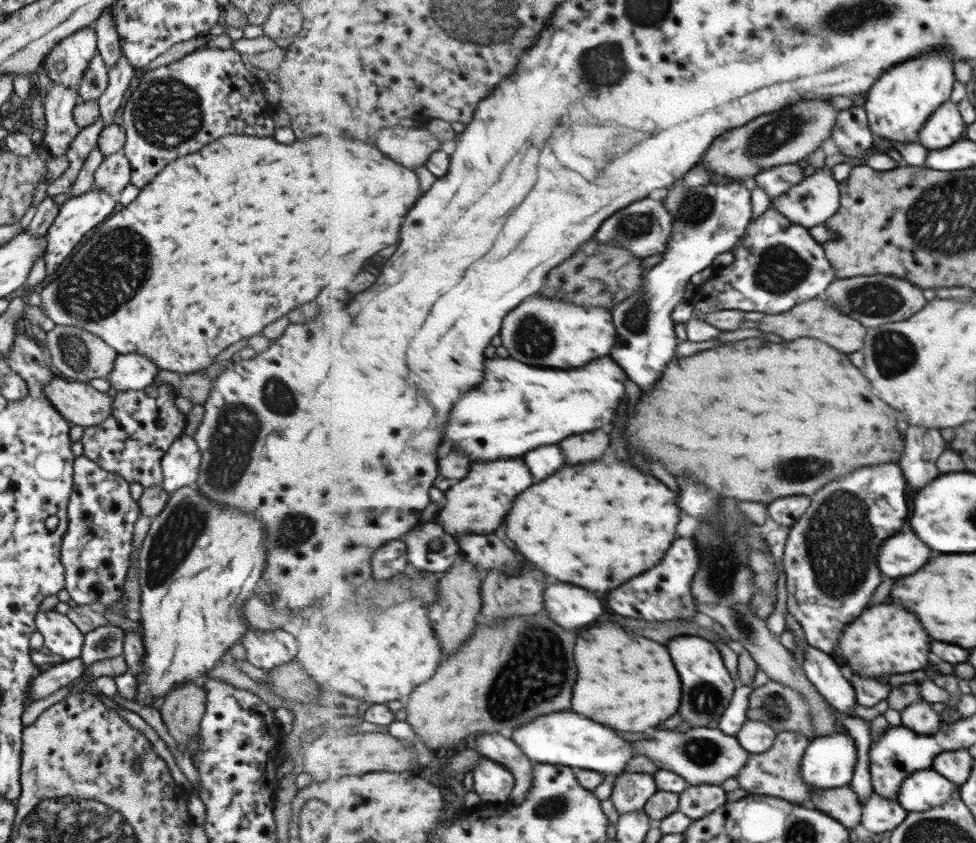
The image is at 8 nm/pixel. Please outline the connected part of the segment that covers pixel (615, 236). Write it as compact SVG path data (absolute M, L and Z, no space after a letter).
M649 196L642 201L634 202L626 209L618 210L601 225L594 238L606 245L619 245L630 250L631 254L635 254L637 258L644 259L665 254L672 237L674 222L674 214L667 210L666 202L652 199Z

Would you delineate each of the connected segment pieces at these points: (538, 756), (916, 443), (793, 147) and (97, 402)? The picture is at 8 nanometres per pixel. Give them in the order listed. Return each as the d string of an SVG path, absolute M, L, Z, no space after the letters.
M575 712L549 713L547 716L534 718L515 729L512 740L533 762L595 770L605 776L625 773L629 762L639 756L635 753L635 748L631 748L631 742L625 742L621 736L617 736L615 730Z
M911 425L905 431L906 449L899 465L908 484L920 490L942 475L938 469L938 460L947 450L946 441L939 429Z
M812 98L790 104L777 112L765 114L745 126L722 134L707 149L700 164L719 176L743 180L756 177L764 170L781 165L795 165L799 160L809 158L832 136L840 113L831 105L830 100Z
M55 376L43 387L43 396L70 425L83 428L103 422L111 412L111 398L105 392L97 392L87 382L65 380Z

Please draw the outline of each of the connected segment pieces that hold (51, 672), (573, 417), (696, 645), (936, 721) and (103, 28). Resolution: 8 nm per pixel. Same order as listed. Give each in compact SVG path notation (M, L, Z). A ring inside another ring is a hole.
M79 657L52 664L47 670L38 673L29 686L32 700L45 698L68 682L80 678L84 664Z
M510 356L487 359L485 382L479 384L475 390L469 390L455 403L455 414L451 414L451 422L448 422L439 455L442 458L447 452L459 451L468 454L473 462L491 462L511 456L523 456L539 446L557 444L567 436L583 434L585 430L597 430L601 428L601 424L605 426L615 420L619 406L627 398L627 380L629 378L621 365L607 357L599 358L583 368L571 370L537 368Z
M699 635L681 636L671 644L671 656L675 658L675 666L679 666L679 674L683 678L683 706L681 714L693 728L707 727L711 720L719 720L732 703L736 688L731 678L722 651L715 642L701 638Z
M922 700L902 711L902 725L918 734L935 735L943 728L942 712L935 712L931 702Z
M110 6L94 20L92 26L96 34L96 52L99 53L101 61L103 61L104 66L110 68L115 66L121 53Z

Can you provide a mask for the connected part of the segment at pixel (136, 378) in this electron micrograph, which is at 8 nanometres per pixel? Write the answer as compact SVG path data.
M129 353L115 357L111 372L105 378L117 392L143 390L155 382L158 368L146 356Z

